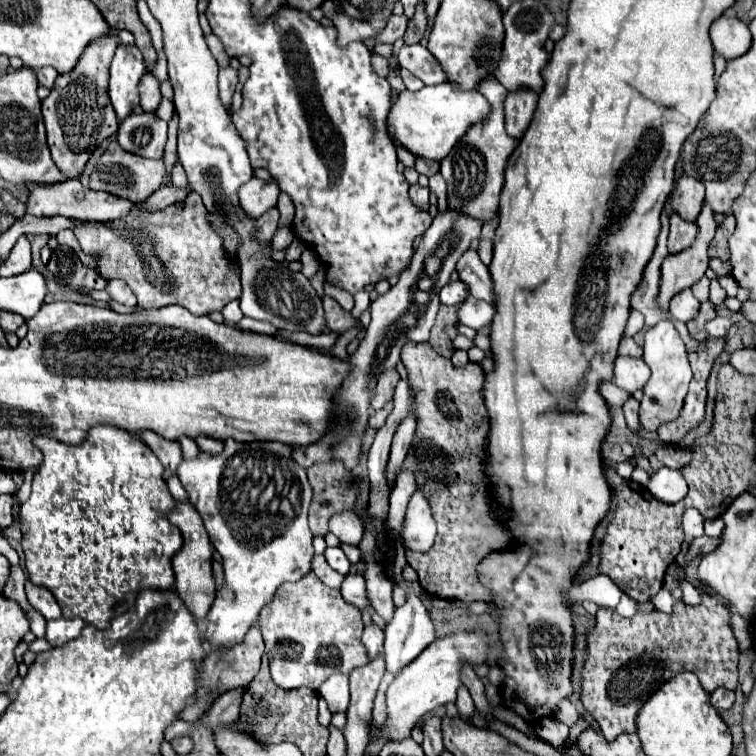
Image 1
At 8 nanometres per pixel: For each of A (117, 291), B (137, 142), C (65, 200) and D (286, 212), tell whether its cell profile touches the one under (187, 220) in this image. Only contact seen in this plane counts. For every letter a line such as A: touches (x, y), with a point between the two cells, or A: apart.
A: touches (128, 286)
B: apart
C: touches (103, 221)
D: apart

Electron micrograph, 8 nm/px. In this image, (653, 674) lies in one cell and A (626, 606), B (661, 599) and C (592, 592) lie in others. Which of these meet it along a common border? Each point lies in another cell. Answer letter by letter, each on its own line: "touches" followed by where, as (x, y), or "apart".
A: touches (623, 616)
B: touches (668, 613)
C: touches (606, 607)

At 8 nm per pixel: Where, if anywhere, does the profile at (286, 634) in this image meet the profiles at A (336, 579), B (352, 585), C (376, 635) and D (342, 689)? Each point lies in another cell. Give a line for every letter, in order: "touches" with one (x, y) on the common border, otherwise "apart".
A: touches (323, 582)
B: touches (349, 602)
C: touches (363, 644)
D: touches (331, 676)

